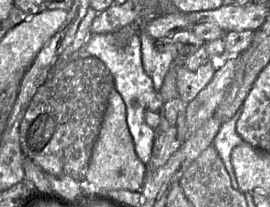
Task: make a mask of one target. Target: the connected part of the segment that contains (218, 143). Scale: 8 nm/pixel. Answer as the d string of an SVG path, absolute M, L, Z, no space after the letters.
M242 107L237 110L237 112L230 120L222 124L219 132L217 133L211 144L217 149L219 156L222 159L226 167L226 170L230 175L232 187L235 190L238 190L239 185L234 173L230 157L232 150L235 147L244 143L244 140L236 131L236 124L241 114L242 114Z

